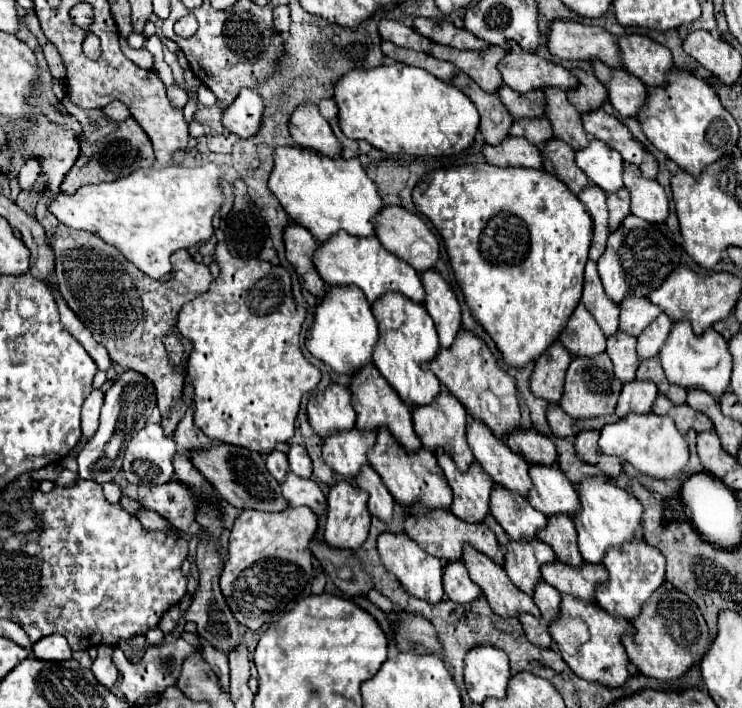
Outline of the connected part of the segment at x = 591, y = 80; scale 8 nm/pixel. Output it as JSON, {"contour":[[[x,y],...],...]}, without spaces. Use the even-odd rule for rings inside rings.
{"contour":[[[572,70],[574,76],[578,78],[578,86],[572,88],[572,90],[566,90],[568,94],[568,100],[574,104],[574,108],[578,112],[590,112],[590,110],[596,110],[600,108],[608,94],[604,90],[604,86],[598,82],[598,78],[592,74],[592,72],[584,72],[584,70]]]}

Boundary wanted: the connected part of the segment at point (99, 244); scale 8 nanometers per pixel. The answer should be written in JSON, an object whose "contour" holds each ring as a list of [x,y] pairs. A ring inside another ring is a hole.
{"contour":[[[46,196],[40,198],[40,202],[36,206],[36,220],[44,226],[46,238],[56,252],[56,278],[58,278],[60,296],[66,300],[70,310],[82,320],[82,324],[92,332],[92,336],[108,348],[114,364],[120,364],[124,370],[132,368],[136,372],[142,372],[144,376],[148,376],[154,382],[156,396],[158,396],[158,408],[166,416],[168,410],[172,408],[172,404],[182,394],[184,378],[182,378],[182,374],[176,374],[174,368],[170,366],[164,344],[162,344],[162,336],[176,324],[176,316],[178,316],[180,308],[186,302],[194,300],[196,296],[204,294],[204,290],[208,290],[210,282],[214,280],[210,274],[210,268],[206,264],[196,264],[186,250],[178,250],[178,254],[172,254],[172,280],[168,280],[168,282],[152,280],[144,272],[140,272],[132,262],[128,262],[116,248],[108,246],[100,236],[60,224],[58,218],[54,218],[48,212],[48,202],[50,200]]]}

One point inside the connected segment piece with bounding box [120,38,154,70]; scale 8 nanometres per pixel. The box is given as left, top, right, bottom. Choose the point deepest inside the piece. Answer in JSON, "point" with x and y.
{"point":[141,57]}

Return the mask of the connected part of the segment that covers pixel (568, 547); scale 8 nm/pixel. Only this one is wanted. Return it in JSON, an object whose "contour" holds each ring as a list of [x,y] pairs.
{"contour":[[[554,514],[548,516],[548,526],[536,534],[542,542],[552,546],[556,558],[568,566],[582,566],[584,560],[580,556],[578,544],[576,544],[576,530],[572,520],[566,514]]]}

